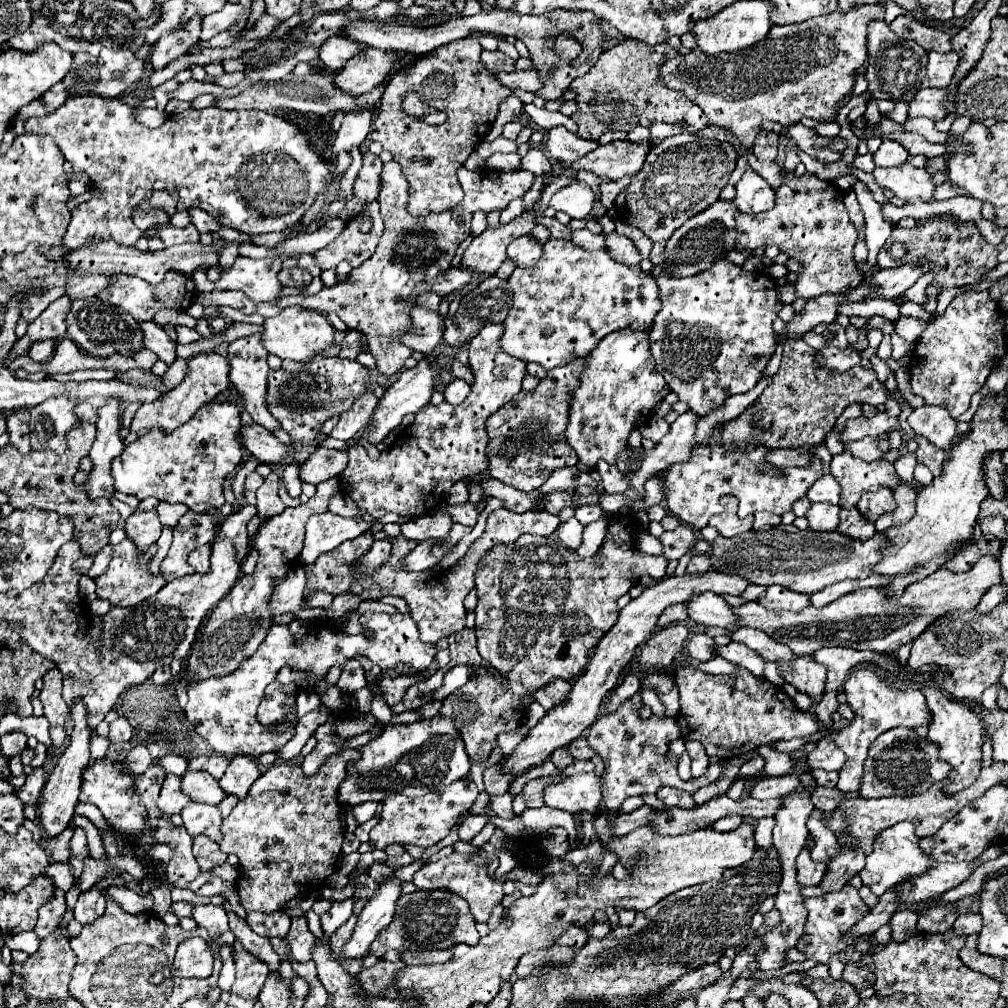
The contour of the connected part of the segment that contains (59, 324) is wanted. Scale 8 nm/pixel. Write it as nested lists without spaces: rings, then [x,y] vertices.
[[[60,297],[60,299],[52,301],[42,311],[42,315],[32,325],[28,325],[26,335],[14,343],[14,347],[10,349],[8,359],[12,361],[20,355],[26,355],[26,351],[30,349],[30,343],[34,343],[34,341],[42,341],[42,339],[62,341],[66,337],[64,319],[66,319],[68,309],[70,309],[70,299],[68,297]]]

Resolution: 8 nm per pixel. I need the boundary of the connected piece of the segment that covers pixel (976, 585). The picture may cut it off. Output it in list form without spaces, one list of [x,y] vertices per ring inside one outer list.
[[[986,555],[966,573],[952,573],[948,569],[938,569],[930,577],[912,583],[900,599],[886,597],[878,589],[858,589],[854,593],[842,595],[834,603],[826,607],[806,607],[798,613],[794,611],[770,611],[760,603],[744,603],[742,607],[734,607],[734,615],[738,617],[738,625],[754,627],[770,635],[774,641],[784,643],[794,651],[794,655],[808,655],[822,647],[852,647],[852,649],[870,649],[876,653],[896,653],[900,645],[912,643],[926,627],[948,613],[968,611],[976,607],[982,595],[1002,583],[1000,561],[996,555]]]

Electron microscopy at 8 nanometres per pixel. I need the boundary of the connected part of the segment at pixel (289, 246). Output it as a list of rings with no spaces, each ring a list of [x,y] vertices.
[[[332,219],[332,229],[320,227],[314,233],[296,235],[296,237],[286,239],[284,243],[276,245],[276,249],[280,253],[284,253],[286,257],[292,257],[296,253],[314,253],[314,251],[326,247],[330,243],[330,239],[334,239],[338,233],[342,233],[342,229],[344,229],[344,223],[340,219]]]

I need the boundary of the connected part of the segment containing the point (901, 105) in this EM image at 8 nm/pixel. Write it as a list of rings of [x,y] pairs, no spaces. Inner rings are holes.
[[[900,101],[895,105],[895,108],[886,112],[885,114],[889,116],[889,118],[897,123],[903,123],[908,118],[908,104],[906,102]]]

